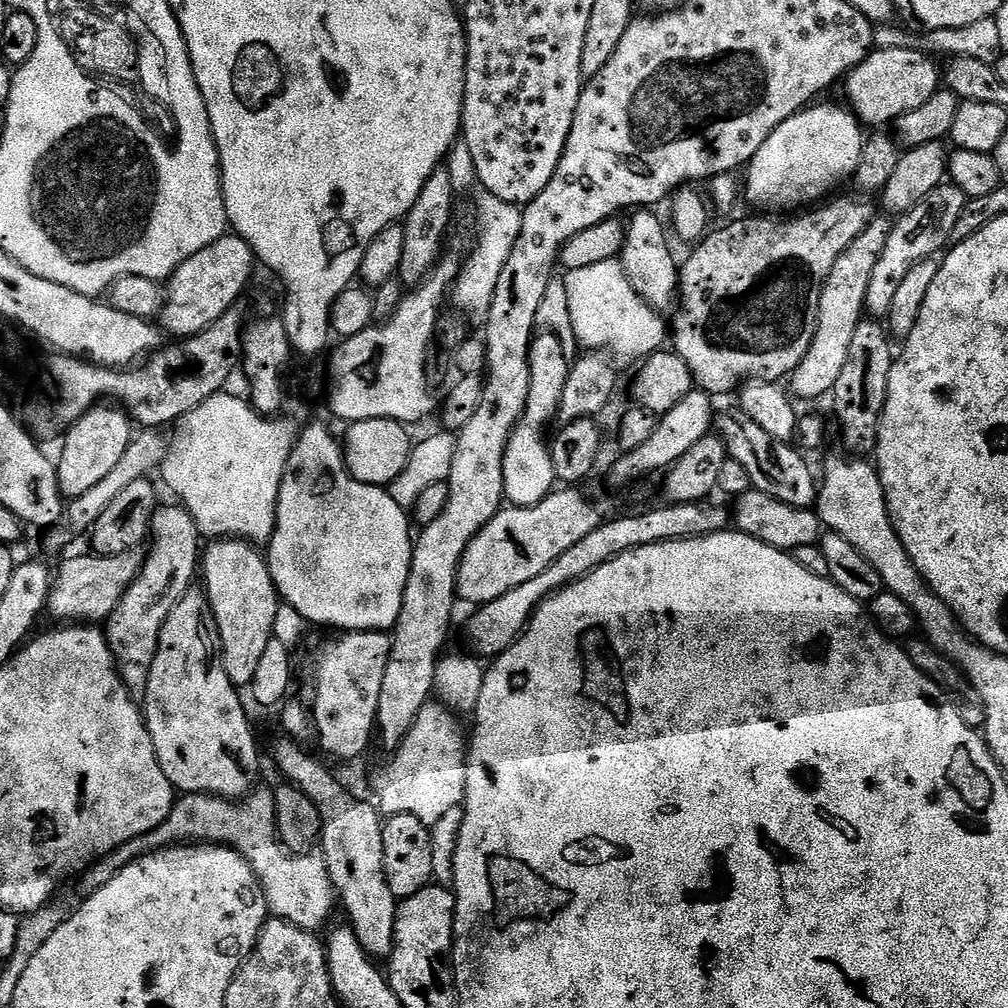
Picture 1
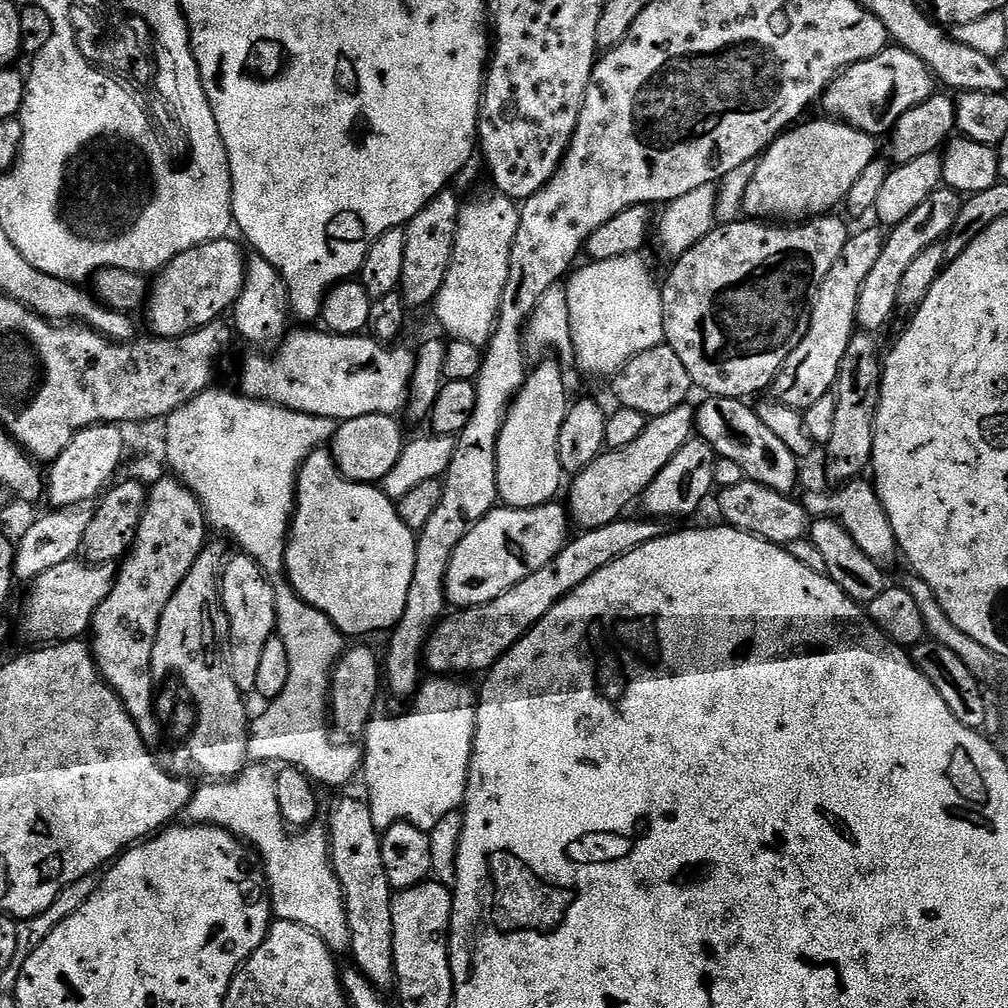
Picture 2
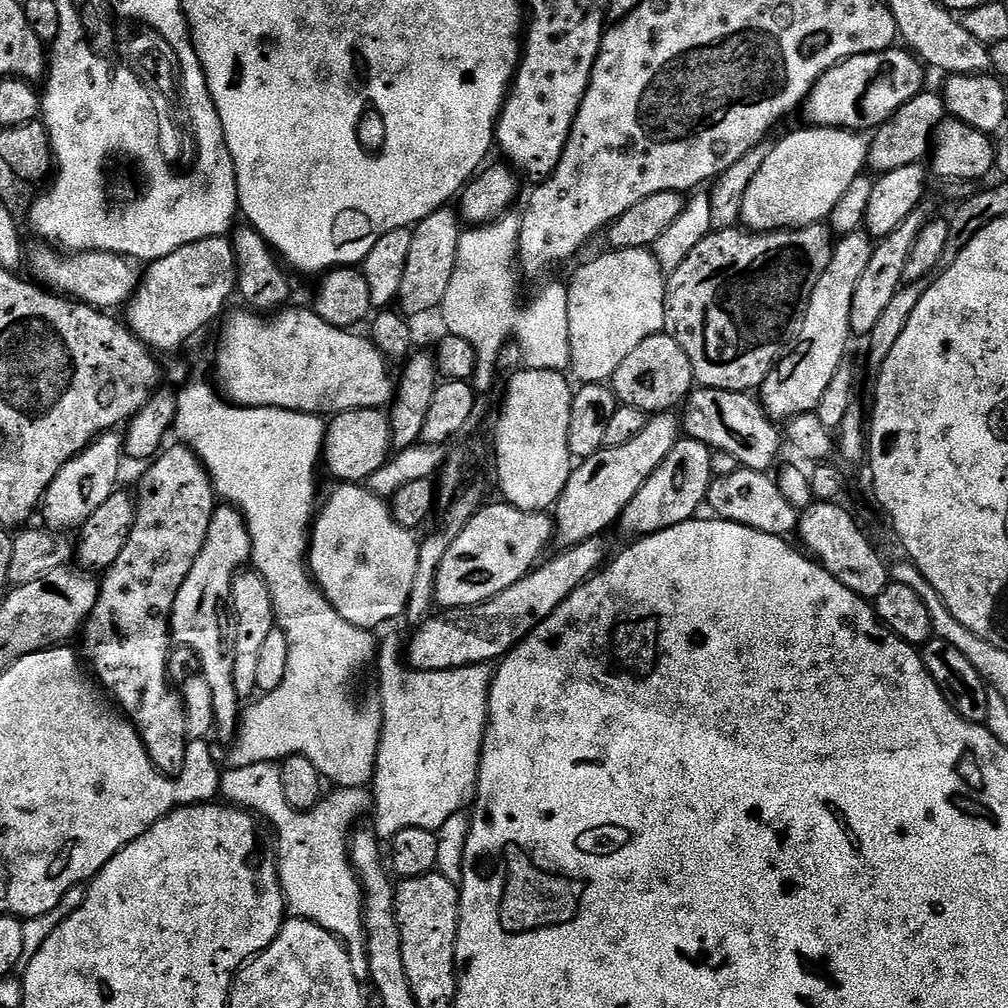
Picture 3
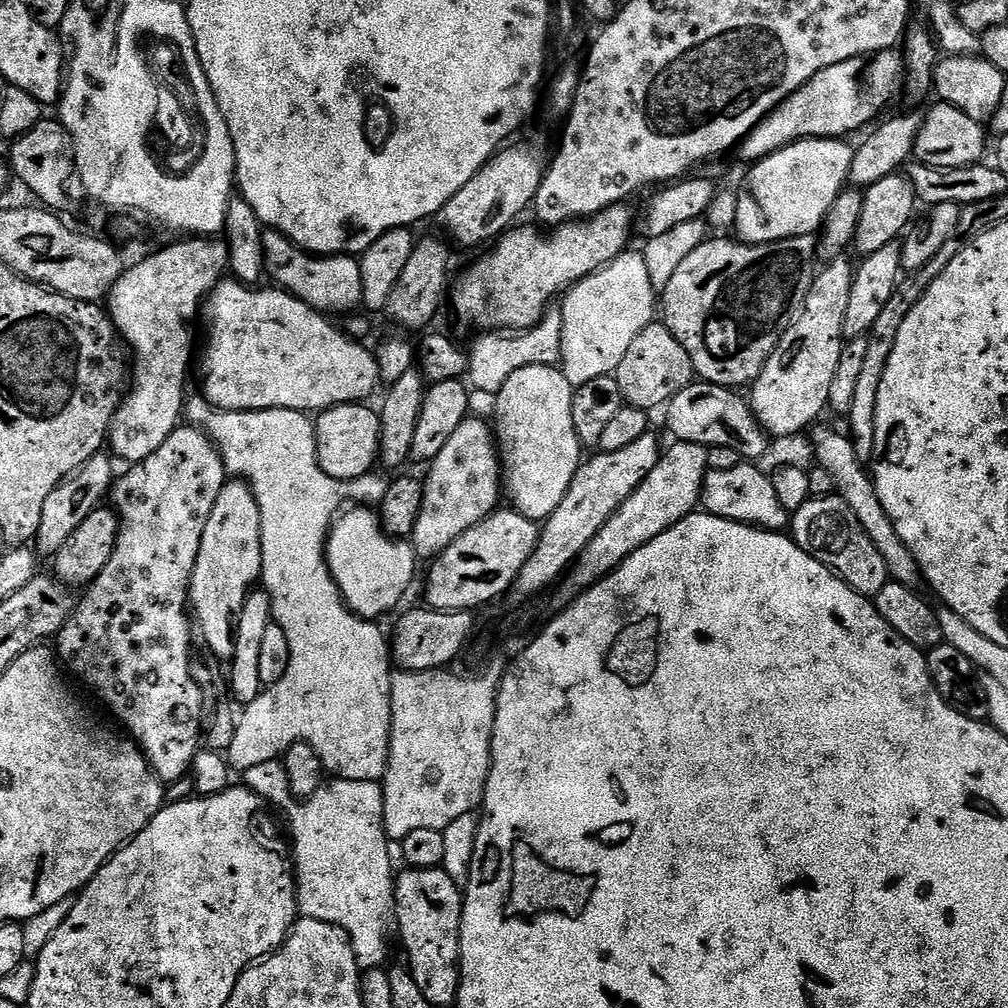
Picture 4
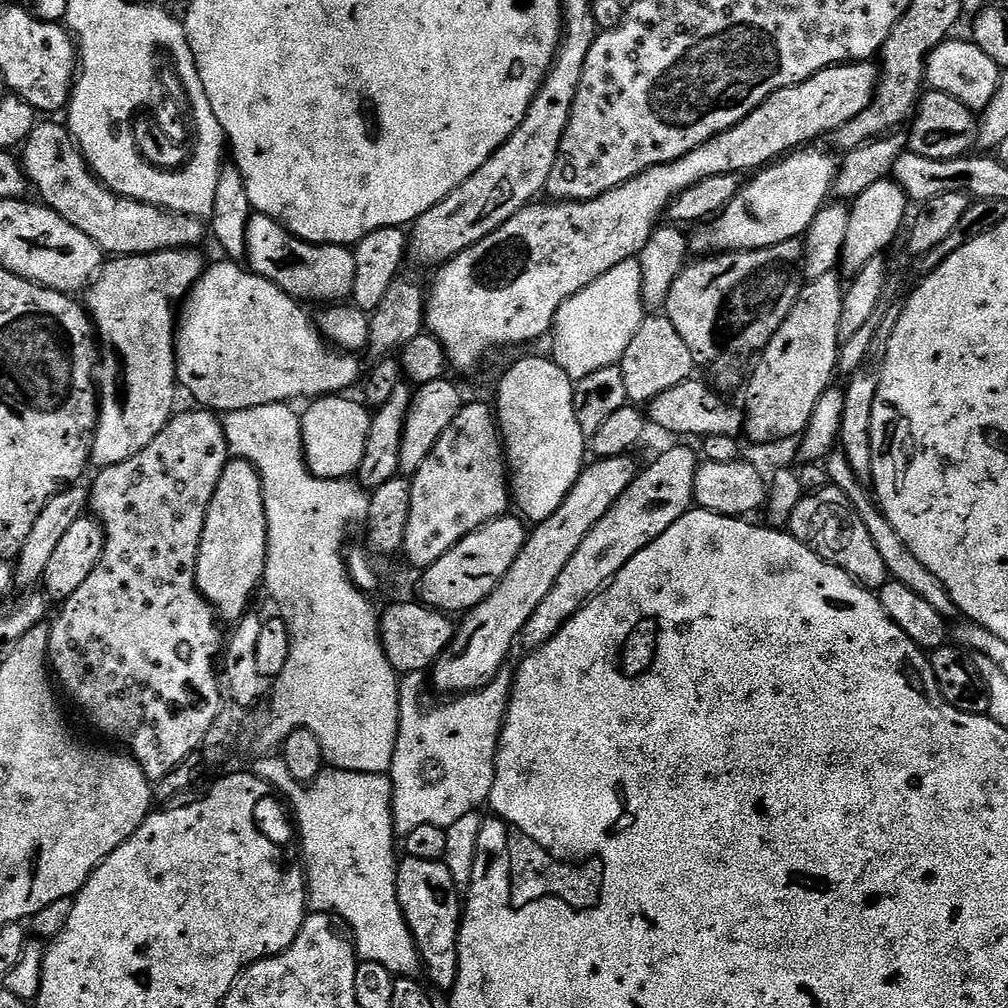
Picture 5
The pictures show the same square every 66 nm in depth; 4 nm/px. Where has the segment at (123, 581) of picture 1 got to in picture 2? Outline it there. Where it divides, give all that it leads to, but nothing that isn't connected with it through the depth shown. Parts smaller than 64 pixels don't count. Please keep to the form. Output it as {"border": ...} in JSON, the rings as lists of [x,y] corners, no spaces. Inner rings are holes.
{"border":[[[80,558],[61,562],[58,566],[46,570],[46,574],[37,576],[35,580],[31,581],[29,588],[32,589],[29,590],[28,601],[24,604],[24,617],[20,620],[20,628],[18,624],[19,635],[21,632],[32,643],[29,644],[32,646],[47,646],[83,637],[83,632],[87,633],[92,627],[92,619],[98,606],[102,606],[102,602],[106,602],[110,590],[116,584],[117,573],[117,569],[113,565],[93,564]]]}

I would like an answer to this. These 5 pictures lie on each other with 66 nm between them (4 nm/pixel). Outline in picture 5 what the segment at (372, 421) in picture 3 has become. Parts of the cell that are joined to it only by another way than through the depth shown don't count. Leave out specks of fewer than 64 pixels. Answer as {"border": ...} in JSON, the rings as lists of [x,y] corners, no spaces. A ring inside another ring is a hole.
{"border":[[[344,394],[322,396],[311,401],[308,409],[303,409],[300,425],[304,443],[304,460],[308,468],[323,480],[346,480],[355,477],[362,466],[366,454],[366,444],[370,438],[373,413],[359,399],[347,400]]]}

